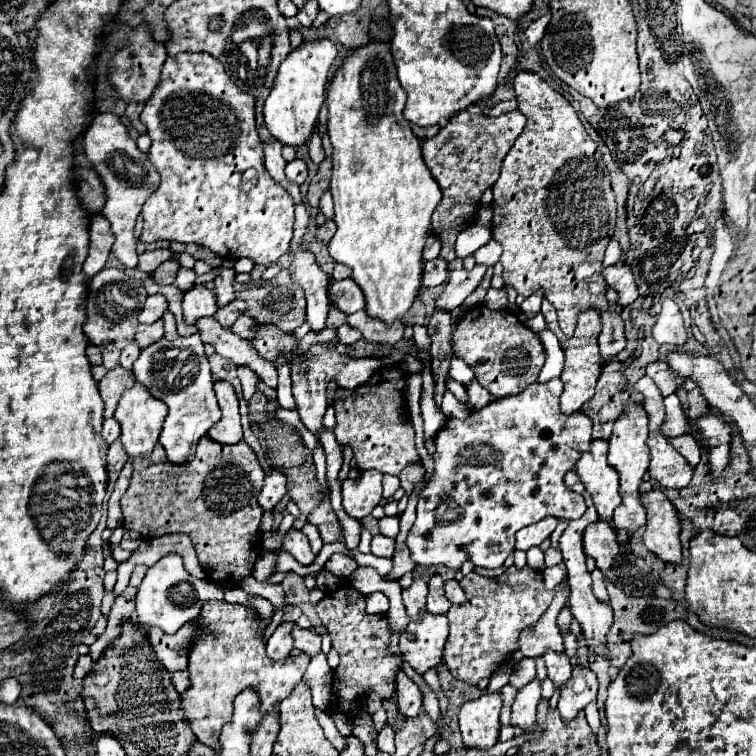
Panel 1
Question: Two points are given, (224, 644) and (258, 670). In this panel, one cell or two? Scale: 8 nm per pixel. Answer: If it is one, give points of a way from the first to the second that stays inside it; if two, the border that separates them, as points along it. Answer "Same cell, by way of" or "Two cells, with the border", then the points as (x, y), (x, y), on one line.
Same cell, by way of (240, 659)

